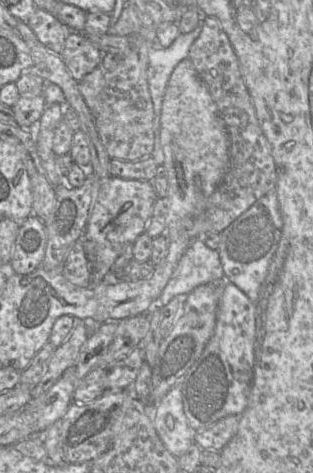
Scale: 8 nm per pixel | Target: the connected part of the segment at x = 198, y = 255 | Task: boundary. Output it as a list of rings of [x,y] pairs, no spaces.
[[[194,238],[181,256],[157,306],[164,307],[179,295],[188,295],[196,287],[224,282],[218,250],[210,249],[201,238]]]

